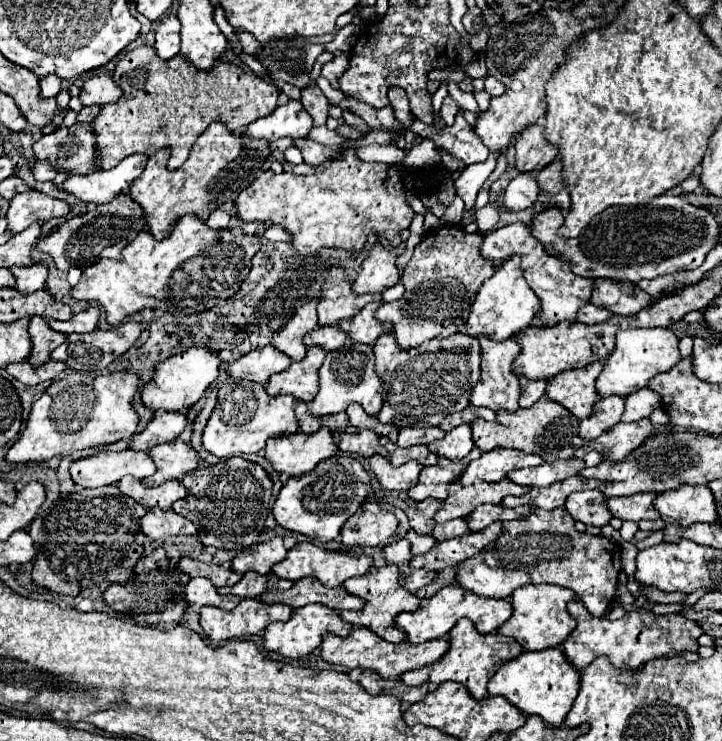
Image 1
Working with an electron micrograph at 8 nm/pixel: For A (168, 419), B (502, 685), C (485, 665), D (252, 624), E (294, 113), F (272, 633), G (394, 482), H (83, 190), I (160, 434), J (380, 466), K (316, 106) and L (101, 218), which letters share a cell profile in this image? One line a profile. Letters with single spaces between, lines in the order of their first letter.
A I
B
C
D
E
F
G J
H
K
L

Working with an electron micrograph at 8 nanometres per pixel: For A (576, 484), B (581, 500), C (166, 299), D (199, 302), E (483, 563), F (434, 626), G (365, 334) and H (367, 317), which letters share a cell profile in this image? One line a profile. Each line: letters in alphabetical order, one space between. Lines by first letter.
A
B
C D
E
F
G H

